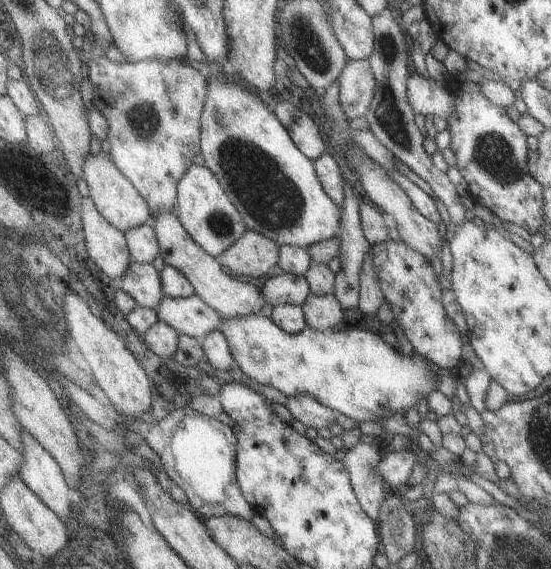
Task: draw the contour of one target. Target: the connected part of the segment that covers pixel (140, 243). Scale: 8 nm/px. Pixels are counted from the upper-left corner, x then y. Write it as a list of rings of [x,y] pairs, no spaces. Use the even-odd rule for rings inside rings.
[[[145,222],[135,226],[128,229],[124,234],[133,262],[151,264],[160,254],[157,236],[151,223]]]

